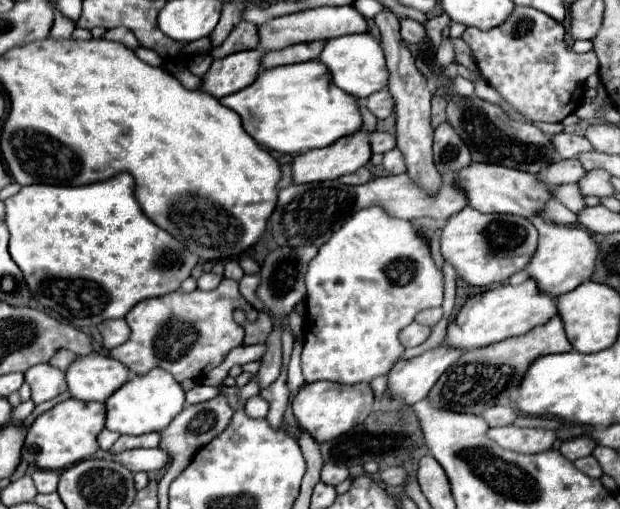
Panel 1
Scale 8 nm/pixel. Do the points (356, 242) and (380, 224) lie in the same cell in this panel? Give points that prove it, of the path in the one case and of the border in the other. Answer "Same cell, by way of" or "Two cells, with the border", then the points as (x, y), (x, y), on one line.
Same cell, by way of (372, 246)

